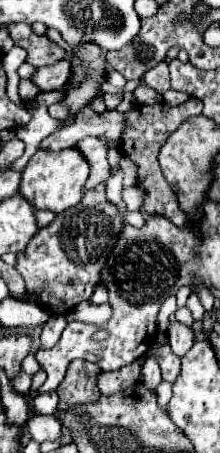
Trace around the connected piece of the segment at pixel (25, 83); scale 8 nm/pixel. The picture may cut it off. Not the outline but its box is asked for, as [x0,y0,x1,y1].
[18,78,40,101]

